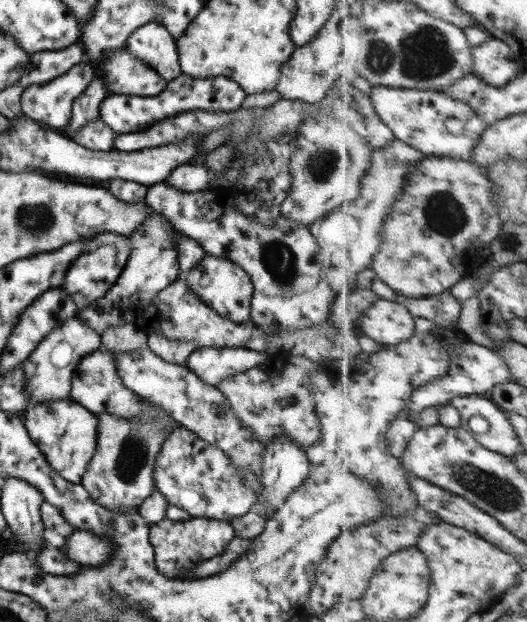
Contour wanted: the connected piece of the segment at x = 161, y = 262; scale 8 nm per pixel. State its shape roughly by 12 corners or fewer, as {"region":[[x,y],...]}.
{"region":[[159,213],[127,236],[117,280],[76,316],[99,335],[180,275],[178,234]]}

